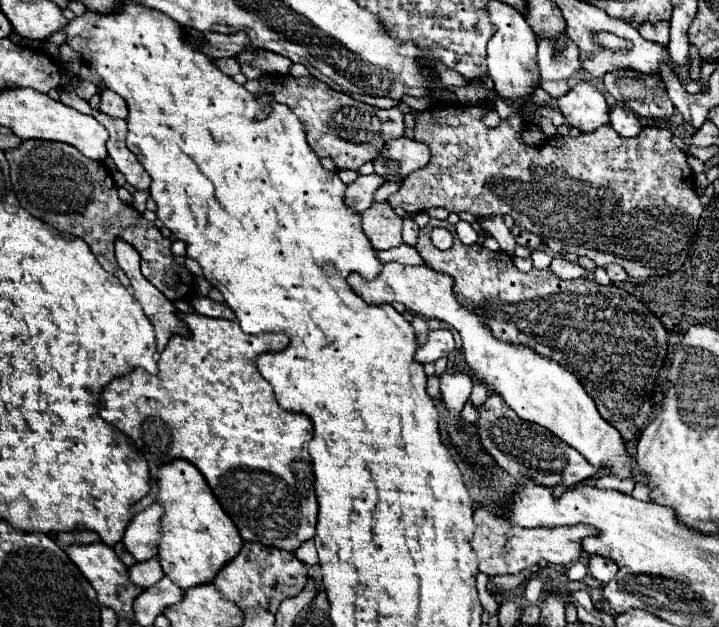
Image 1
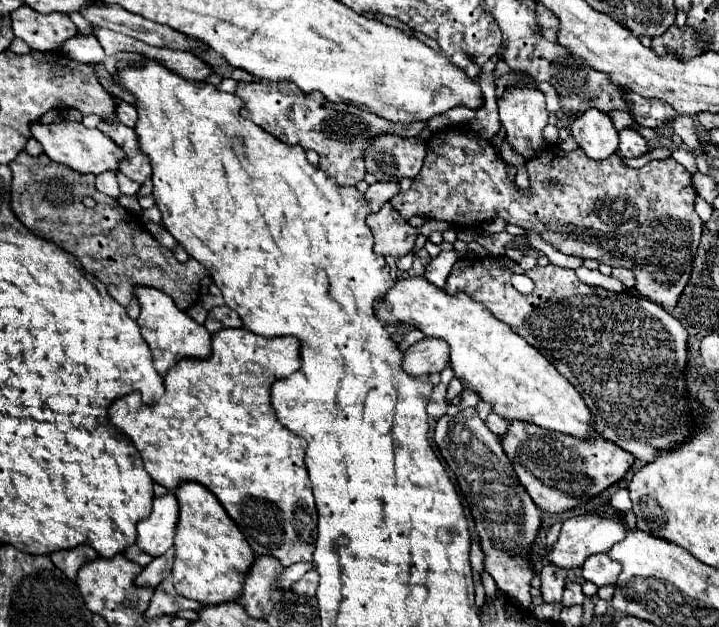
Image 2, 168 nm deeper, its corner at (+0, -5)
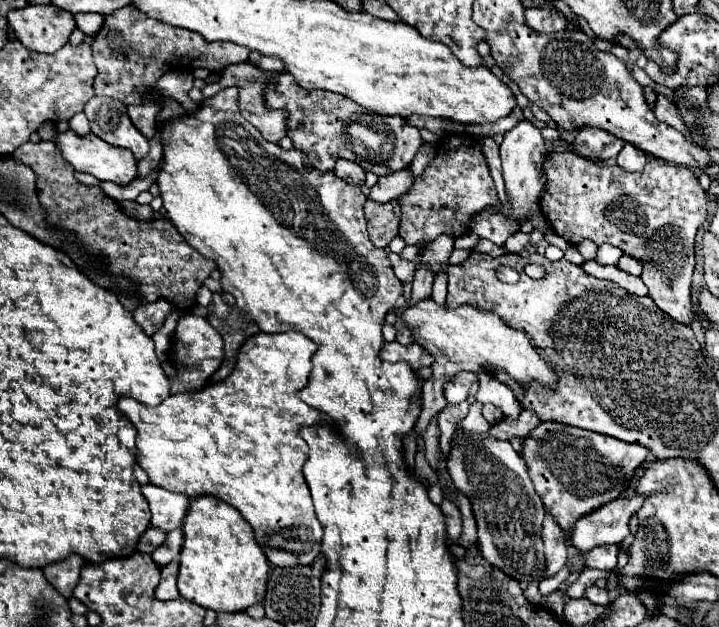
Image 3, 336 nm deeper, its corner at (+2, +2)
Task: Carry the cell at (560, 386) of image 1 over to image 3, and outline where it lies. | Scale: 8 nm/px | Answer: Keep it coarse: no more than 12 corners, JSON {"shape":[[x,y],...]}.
{"shape":[[416,304],[400,318],[436,362],[416,422],[416,458],[458,372],[506,372],[524,390],[560,378],[522,330],[462,304]]}

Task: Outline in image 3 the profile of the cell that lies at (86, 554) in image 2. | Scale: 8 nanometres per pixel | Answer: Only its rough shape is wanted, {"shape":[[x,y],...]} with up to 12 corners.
{"shape":[[70,554],[44,566],[46,578],[66,598],[78,584],[84,558]]}

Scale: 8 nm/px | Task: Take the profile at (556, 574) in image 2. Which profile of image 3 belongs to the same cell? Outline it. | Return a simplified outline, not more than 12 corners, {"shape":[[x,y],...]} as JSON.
{"shape":[[544,518],[546,578],[568,560],[568,542],[556,520]]}

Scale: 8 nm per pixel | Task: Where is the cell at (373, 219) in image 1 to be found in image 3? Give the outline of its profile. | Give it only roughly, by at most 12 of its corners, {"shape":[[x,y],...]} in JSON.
{"shape":[[368,200],[364,214],[376,248],[388,248],[398,234],[398,202]]}

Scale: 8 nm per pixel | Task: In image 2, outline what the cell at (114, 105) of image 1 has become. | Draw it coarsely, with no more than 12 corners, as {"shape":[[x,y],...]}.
{"shape":[[122,101],[116,107],[118,119],[134,127],[138,113],[134,105]]}

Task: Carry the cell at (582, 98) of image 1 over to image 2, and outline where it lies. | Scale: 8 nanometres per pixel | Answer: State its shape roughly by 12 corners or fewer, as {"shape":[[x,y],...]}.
{"shape":[[588,109],[570,133],[590,159],[618,151],[612,119]]}

